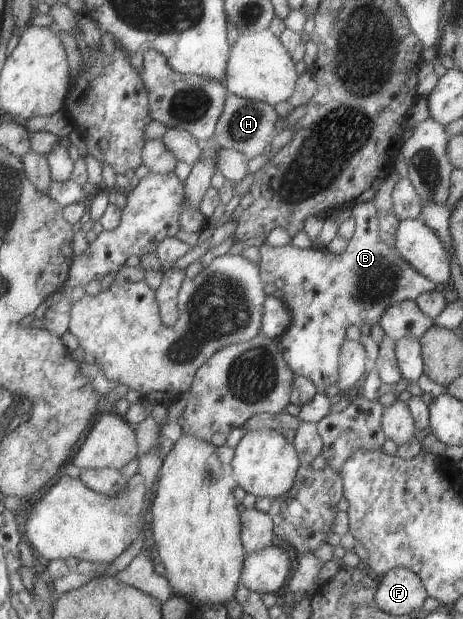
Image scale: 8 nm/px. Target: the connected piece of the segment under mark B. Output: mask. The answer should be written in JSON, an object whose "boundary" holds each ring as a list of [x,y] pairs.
{"boundary":[[[373,201],[355,204],[353,219],[354,231],[347,241],[345,250],[334,255],[323,246],[298,249],[291,244],[271,246],[262,243],[259,246],[259,272],[262,279],[276,280],[282,291],[282,299],[290,312],[290,323],[285,332],[278,336],[277,342],[286,365],[294,375],[307,378],[313,383],[317,393],[324,393],[328,386],[335,386],[339,380],[338,352],[349,324],[360,326],[365,321],[369,325],[377,323],[385,308],[404,300],[413,301],[422,292],[437,289],[437,285],[418,272],[415,272],[393,247],[388,247],[378,235],[378,220]]]}

